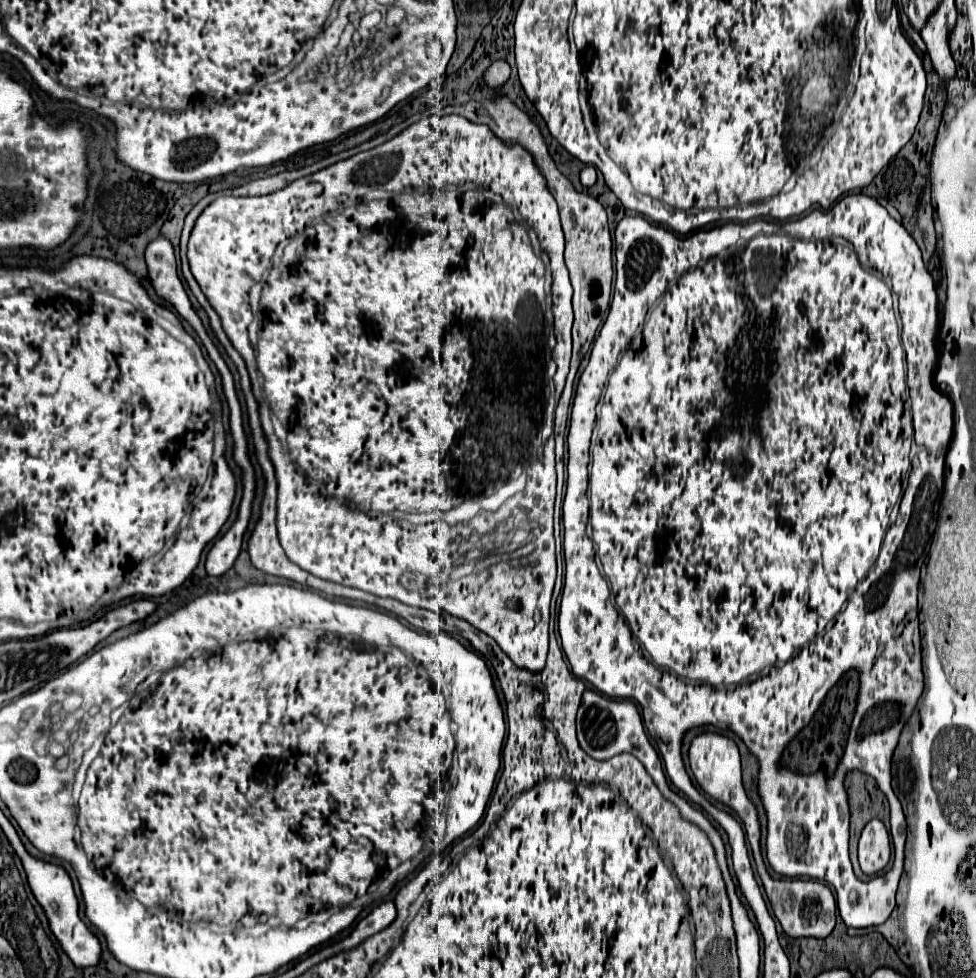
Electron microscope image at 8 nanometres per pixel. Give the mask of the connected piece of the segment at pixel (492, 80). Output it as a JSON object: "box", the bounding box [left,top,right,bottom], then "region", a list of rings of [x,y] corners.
{"box":[484,61,510,87],"region":[[[504,61],[492,63],[492,67],[490,67],[490,69],[486,71],[486,75],[484,75],[484,79],[486,79],[486,83],[488,83],[490,87],[502,85],[508,77],[510,77],[510,67],[508,67],[508,63],[504,63]]]}

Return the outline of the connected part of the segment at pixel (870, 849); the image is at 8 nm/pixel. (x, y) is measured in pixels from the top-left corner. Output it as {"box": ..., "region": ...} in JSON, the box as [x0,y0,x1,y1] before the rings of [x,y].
{"box":[858,819,890,875],"region":[[[872,819],[858,842],[858,861],[861,870],[868,875],[882,871],[890,861],[890,835],[882,821]]]}

